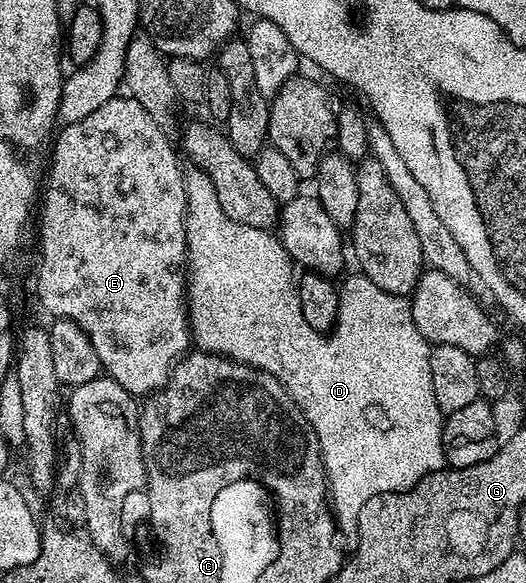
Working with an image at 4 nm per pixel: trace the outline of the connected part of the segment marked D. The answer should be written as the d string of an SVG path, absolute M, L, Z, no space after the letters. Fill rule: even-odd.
M191 167L183 174L185 183L185 199L187 200L187 218L185 219L185 235L187 236L187 264L185 266L185 301L189 306L189 317L193 322L193 333L204 350L217 353L221 357L230 357L243 365L251 365L255 369L273 375L287 389L291 398L299 404L299 410L306 417L308 426L319 440L319 450L323 456L323 470L327 473L327 492L331 502L331 512L335 514L335 523L339 526L344 538L356 536L355 528L361 515L361 507L373 499L373 495L382 493L400 493L403 489L411 489L426 473L437 473L444 468L443 456L443 422L445 414L437 407L437 399L433 399L433 379L429 375L429 355L432 346L417 331L417 323L413 323L411 302L407 297L398 297L389 291L381 291L377 283L373 283L362 272L355 271L352 277L344 276L339 291L339 318L330 335L318 333L309 323L305 323L305 315L301 315L301 299L297 288L296 274L291 274L293 262L285 251L283 242L274 232L257 227L249 227L245 223L237 223L237 219L229 219L225 211L221 211L221 203L217 203L217 191L213 191L213 183L203 170Z

